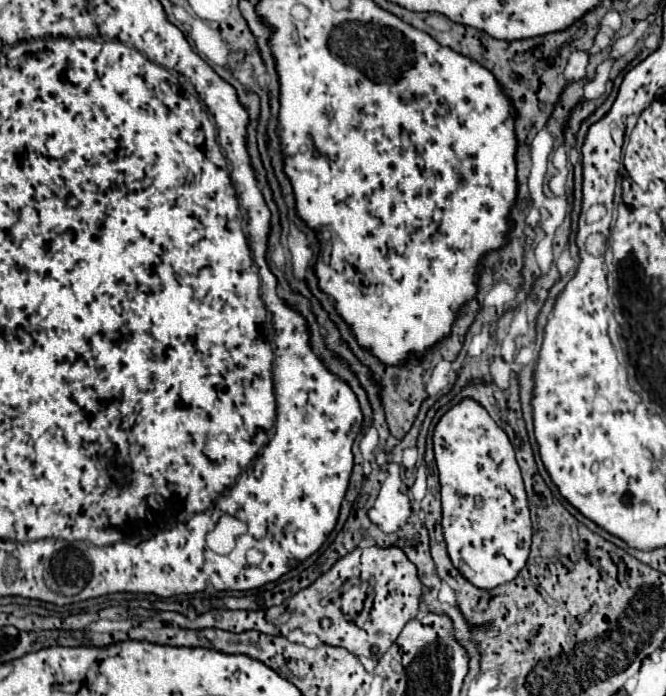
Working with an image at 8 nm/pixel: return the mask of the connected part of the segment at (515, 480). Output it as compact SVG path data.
M464 399L438 421L434 431L434 455L442 487L442 529L452 565L462 573L466 581L478 589L494 589L502 583L512 581L526 565L530 553L532 523L520 467L516 463L508 435L492 421L484 407L470 399Z

